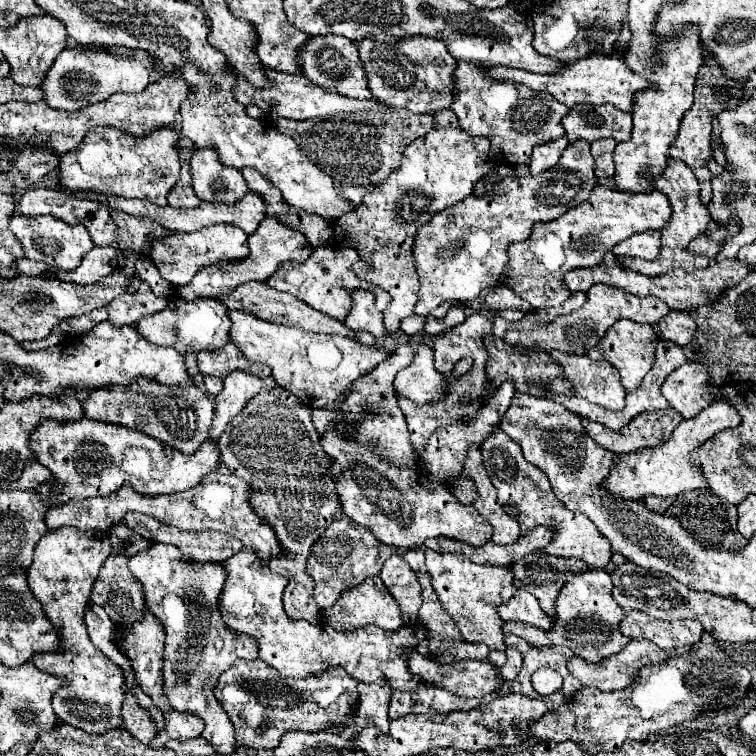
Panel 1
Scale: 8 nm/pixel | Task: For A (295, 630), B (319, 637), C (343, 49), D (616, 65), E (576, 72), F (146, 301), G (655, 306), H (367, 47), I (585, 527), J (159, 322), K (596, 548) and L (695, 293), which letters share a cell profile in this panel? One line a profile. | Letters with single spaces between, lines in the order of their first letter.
A B
C
D E
F
G
H
I K
J
L

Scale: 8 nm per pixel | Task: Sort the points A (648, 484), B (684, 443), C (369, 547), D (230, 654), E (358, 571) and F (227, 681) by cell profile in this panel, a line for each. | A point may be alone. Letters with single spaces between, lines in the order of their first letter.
A B
C E
D
F

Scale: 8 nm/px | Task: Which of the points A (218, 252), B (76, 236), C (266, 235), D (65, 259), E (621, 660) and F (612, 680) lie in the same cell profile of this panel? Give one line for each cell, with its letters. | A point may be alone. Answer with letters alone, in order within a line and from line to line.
A
B D
C
E F

